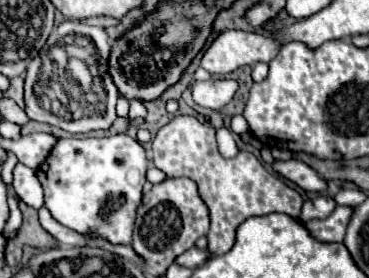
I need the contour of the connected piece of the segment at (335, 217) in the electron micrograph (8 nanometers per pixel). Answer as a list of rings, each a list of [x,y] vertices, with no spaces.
[[[335,207],[335,211],[326,219],[315,219],[304,225],[317,241],[323,243],[341,243],[345,237],[347,223],[351,219],[351,207]]]

